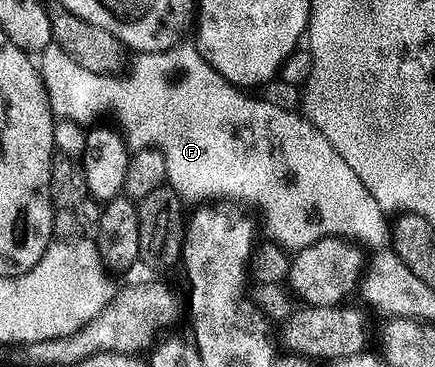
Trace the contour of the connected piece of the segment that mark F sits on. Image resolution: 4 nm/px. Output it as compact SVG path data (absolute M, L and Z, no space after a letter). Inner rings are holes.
M55 44L38 55L38 69L50 108L57 119L92 124L99 114L113 114L118 133L129 151L157 150L166 160L167 185L185 203L212 204L216 198L245 202L260 209L267 237L289 252L295 252L323 238L343 238L367 248L384 248L392 241L389 215L378 208L366 184L350 169L350 164L334 152L330 140L310 124L303 113L268 106L192 106L192 44L171 46L153 54L137 53L128 74L86 71L70 60Z

